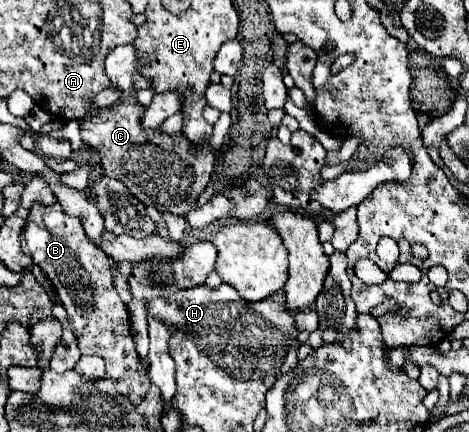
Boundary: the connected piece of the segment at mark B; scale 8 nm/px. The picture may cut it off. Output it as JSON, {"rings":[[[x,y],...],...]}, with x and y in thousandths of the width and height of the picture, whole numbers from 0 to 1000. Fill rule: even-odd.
{"rings":[[[126,470],[109,479],[70,475],[45,539],[45,576],[70,595],[70,604],[113,655],[113,669],[143,720],[173,817],[215,822],[228,840],[228,873],[245,882],[249,905],[275,919],[284,938],[296,938],[322,887],[313,868],[301,863],[296,822],[275,766],[271,711],[241,664],[232,595],[211,572],[190,563],[173,507],[139,498]]]}

